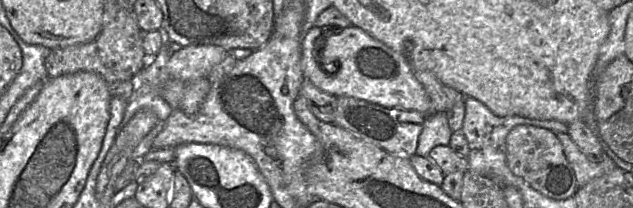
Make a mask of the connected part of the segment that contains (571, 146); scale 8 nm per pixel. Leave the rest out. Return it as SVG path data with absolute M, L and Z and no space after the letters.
M568 132L555 134L560 140L564 154L575 172L577 190L591 180L610 173L617 167L606 153L603 153L601 157L596 157L597 161L592 161L574 143Z

